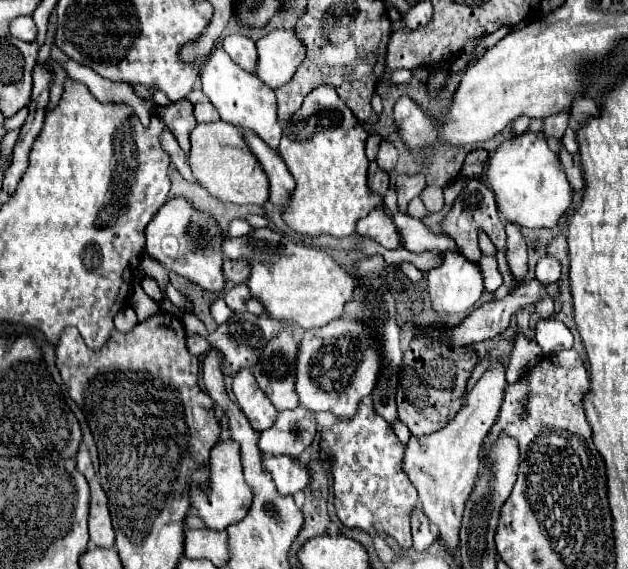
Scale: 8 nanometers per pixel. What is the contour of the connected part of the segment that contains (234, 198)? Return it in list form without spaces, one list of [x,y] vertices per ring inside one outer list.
[[[218,120],[210,124],[198,124],[190,136],[190,166],[198,182],[218,200],[234,204],[266,204],[270,198],[268,176],[256,156],[252,154],[240,128]]]

